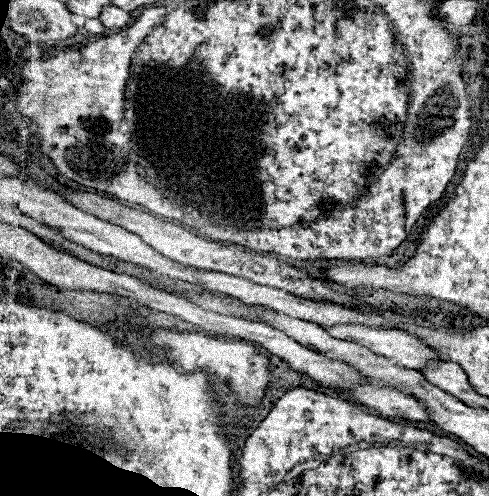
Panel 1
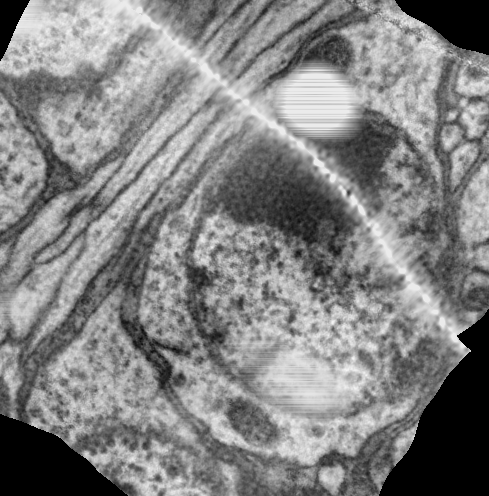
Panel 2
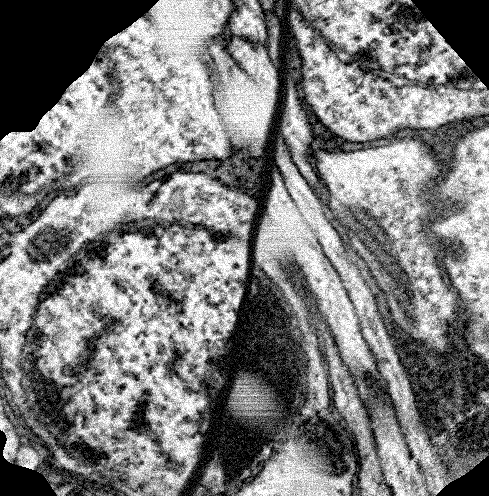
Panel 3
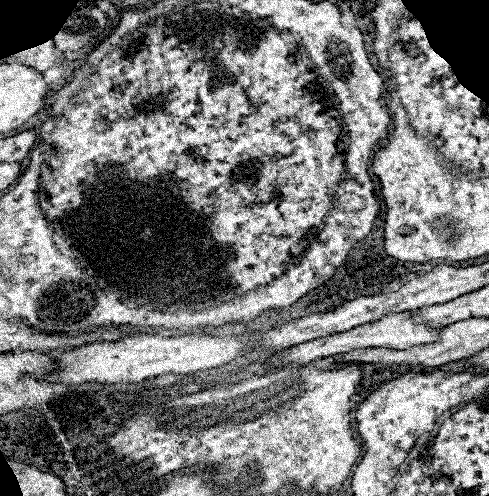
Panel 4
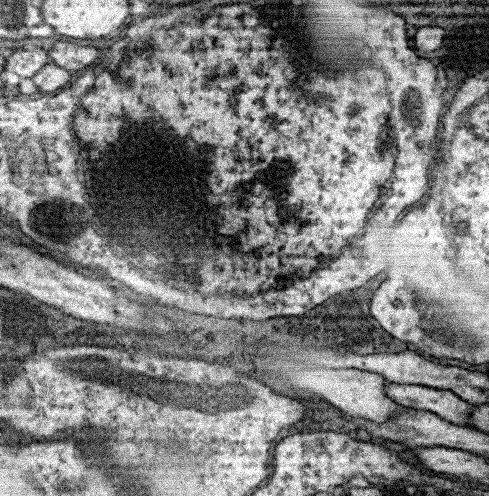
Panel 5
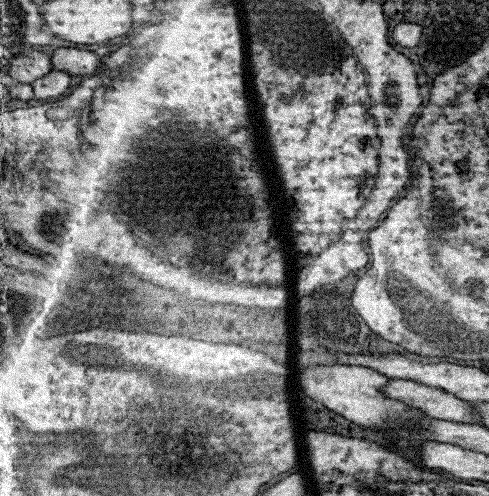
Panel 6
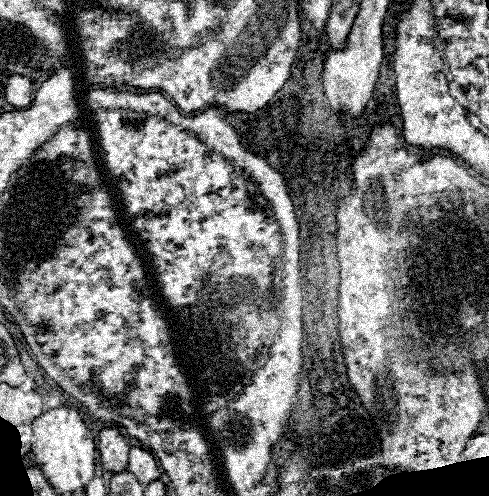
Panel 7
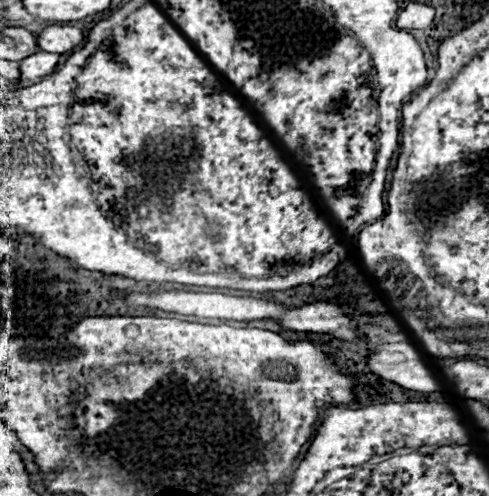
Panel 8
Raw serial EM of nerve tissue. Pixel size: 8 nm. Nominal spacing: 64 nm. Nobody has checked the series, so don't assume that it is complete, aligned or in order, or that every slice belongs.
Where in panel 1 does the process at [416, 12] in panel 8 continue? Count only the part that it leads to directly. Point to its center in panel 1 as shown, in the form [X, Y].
[459, 11]

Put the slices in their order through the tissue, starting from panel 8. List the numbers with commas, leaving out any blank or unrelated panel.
8, 7, 6, 5, 4, 3, 2, 1

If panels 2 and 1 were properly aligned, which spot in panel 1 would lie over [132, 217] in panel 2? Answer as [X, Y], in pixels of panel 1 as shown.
[300, 295]

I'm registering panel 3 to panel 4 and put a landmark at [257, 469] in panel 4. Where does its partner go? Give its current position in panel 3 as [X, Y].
[439, 223]

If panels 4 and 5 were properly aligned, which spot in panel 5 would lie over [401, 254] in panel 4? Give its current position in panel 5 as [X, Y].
[383, 321]

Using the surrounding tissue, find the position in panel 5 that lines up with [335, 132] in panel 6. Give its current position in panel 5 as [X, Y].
[356, 136]

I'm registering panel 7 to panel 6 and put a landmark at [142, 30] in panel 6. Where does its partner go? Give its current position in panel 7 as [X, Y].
[66, 388]

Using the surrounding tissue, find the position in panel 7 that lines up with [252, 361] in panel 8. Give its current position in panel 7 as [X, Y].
[368, 221]

